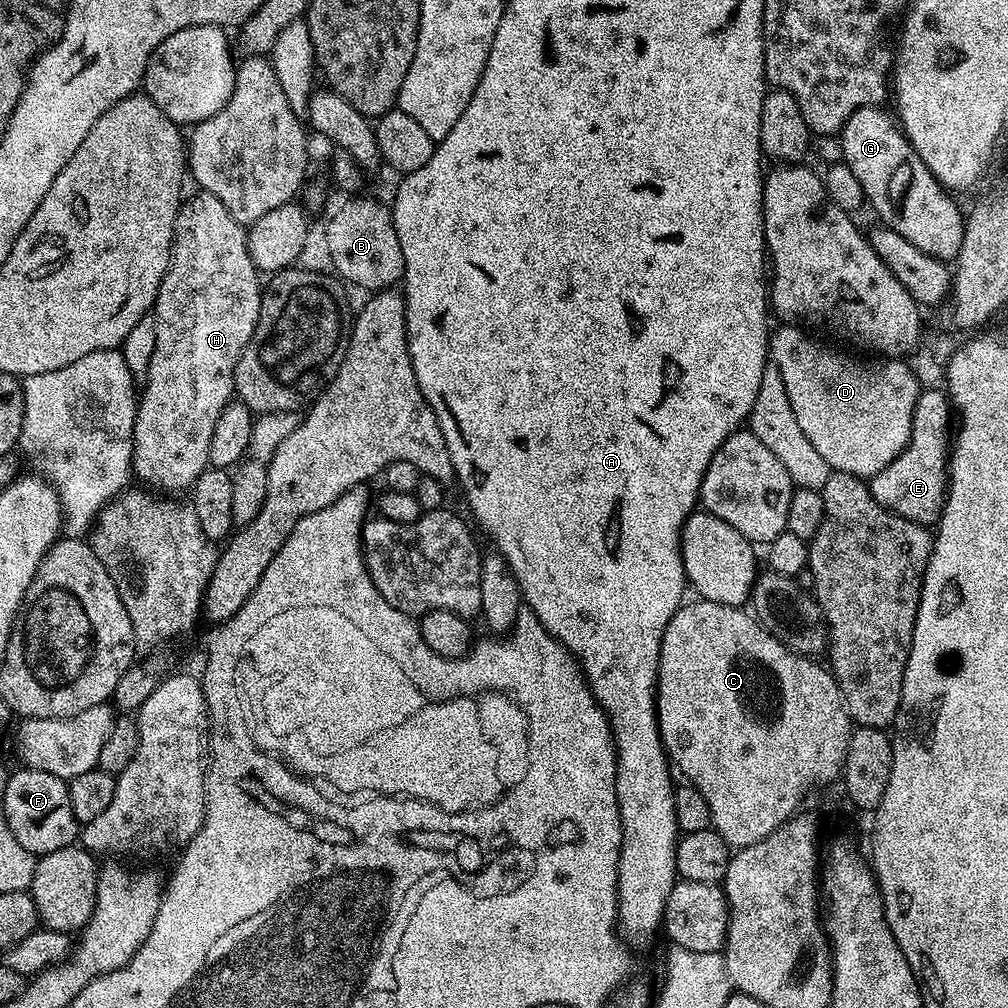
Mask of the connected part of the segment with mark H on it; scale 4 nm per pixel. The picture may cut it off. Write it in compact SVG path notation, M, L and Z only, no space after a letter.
M200 190L195 193L197 196L189 195L183 201L176 215L174 222L174 234L172 235L172 253L166 274L160 283L160 289L156 295L154 305L154 317L156 316L156 333L150 339L152 357L150 358L150 374L147 382L142 386L142 391L138 396L136 405L136 421L134 422L134 434L132 435L132 471L135 479L141 480L141 485L147 486L152 490L159 490L164 494L180 494L180 491L191 489L196 483L196 479L204 473L205 468L209 467L208 455L210 454L210 438L214 438L214 426L222 414L222 410L227 404L233 403L236 383L234 382L234 370L238 358L242 354L244 347L250 342L254 330L258 326L258 314L260 313L260 297L262 295L262 280L258 277L257 268L247 250L247 236L245 225L239 224L214 198L214 194Z

